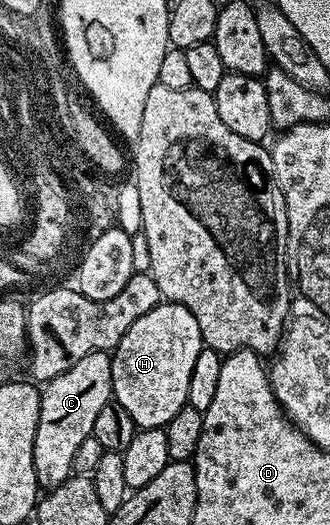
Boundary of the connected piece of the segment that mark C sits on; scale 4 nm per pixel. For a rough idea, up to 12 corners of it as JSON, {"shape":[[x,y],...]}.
{"shape":[[109,352],[44,385],[38,489],[74,475],[75,450],[111,403]]}

